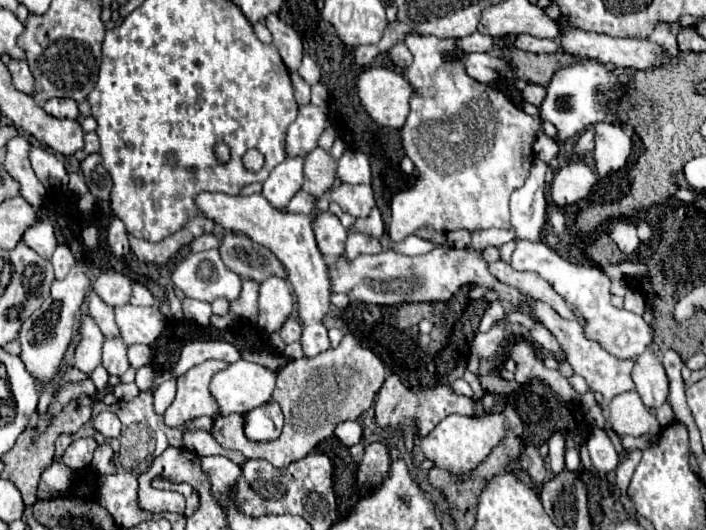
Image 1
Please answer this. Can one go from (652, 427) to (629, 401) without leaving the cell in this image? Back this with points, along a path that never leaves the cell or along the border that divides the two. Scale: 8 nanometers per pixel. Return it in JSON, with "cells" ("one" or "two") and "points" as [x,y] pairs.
{"cells":"one","points":[[642,415]]}

